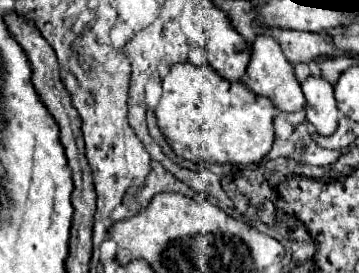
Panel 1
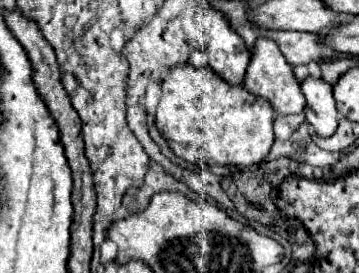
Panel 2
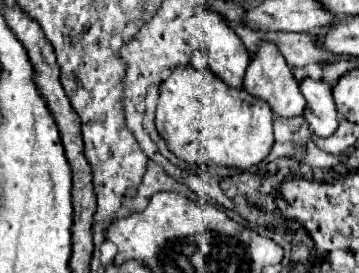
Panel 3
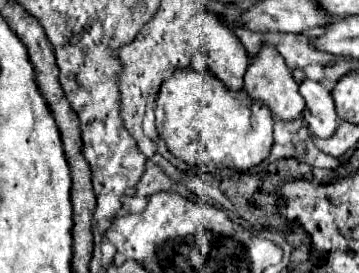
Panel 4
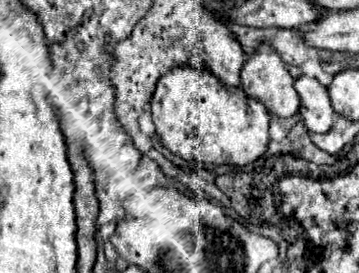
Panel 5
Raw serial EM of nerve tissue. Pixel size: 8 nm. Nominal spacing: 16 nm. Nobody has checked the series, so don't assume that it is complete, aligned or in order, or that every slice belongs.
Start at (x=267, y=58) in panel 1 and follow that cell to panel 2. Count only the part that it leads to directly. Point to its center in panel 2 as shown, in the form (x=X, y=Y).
(x=269, y=76)

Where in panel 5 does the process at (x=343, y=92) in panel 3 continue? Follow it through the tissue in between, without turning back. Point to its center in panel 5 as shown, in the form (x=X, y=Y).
(x=353, y=94)

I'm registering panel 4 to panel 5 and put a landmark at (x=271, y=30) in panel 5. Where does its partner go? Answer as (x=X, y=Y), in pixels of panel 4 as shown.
(x=274, y=35)

